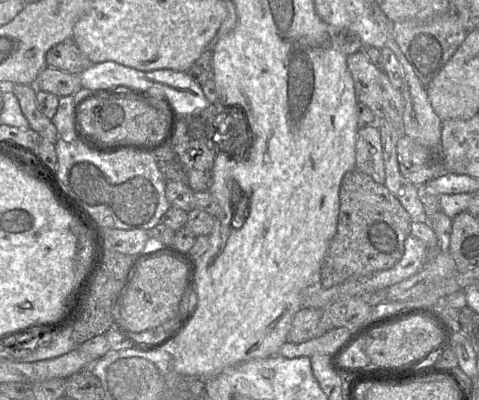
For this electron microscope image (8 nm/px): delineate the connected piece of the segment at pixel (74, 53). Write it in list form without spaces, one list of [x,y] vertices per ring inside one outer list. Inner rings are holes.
[[[65,40],[46,53],[47,67],[71,74],[81,74],[94,65],[72,40]]]

